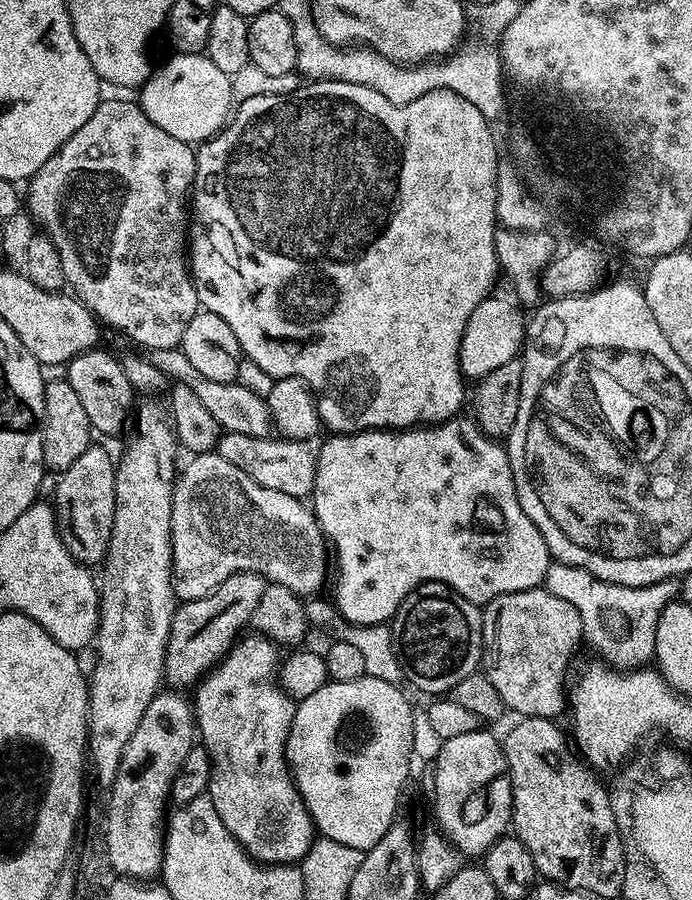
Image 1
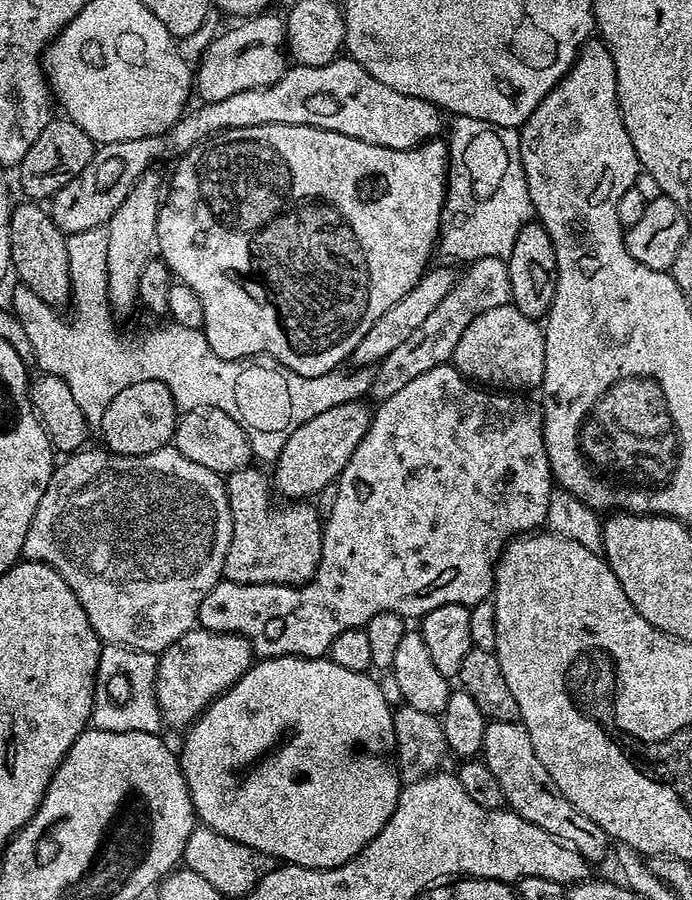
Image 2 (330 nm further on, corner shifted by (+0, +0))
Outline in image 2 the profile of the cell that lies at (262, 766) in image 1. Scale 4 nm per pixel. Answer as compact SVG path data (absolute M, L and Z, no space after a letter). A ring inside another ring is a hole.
M451 363L434 366L426 374L418 374L407 386L402 386L398 394L379 401L372 413L372 421L366 430L366 438L358 442L358 450L350 454L350 462L342 470L338 484L338 498L327 519L323 521L324 541L320 565L307 584L293 586L290 584L239 584L221 579L220 583L202 598L199 627L211 632L236 632L245 636L257 657L270 656L311 656L320 658L342 634L342 630L363 628L379 612L393 612L405 618L419 618L430 610L447 604L479 604L481 600L491 597L496 578L496 564L508 541L517 536L532 534L547 521L550 494L554 487L552 471L544 446L544 413L540 411L535 399L527 400L524 394L505 394L500 390L485 390L469 382Z

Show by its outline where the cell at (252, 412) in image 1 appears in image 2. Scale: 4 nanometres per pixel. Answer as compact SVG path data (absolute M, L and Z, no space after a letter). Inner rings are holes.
M478 258L467 265L468 268L456 277L456 283L442 302L434 307L429 315L407 339L395 347L384 360L375 365L376 373L372 379L370 396L379 402L390 398L390 394L398 394L402 386L407 386L418 374L426 374L426 370L434 370L434 366L447 364L452 359L458 340L474 318L495 307L509 303L512 298L510 290L510 274L504 260L498 258Z

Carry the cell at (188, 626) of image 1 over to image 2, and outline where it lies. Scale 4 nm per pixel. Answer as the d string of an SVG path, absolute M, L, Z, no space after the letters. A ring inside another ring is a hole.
M359 399L342 402L342 406L330 406L330 410L322 410L318 418L302 422L302 426L286 438L286 446L282 446L280 456L274 461L273 468L276 469L270 472L275 491L280 491L285 501L307 501L324 486L340 479L346 462L350 462L350 454L354 454L354 450L358 450L358 442L366 438L366 430L372 421L373 409L364 403Z

